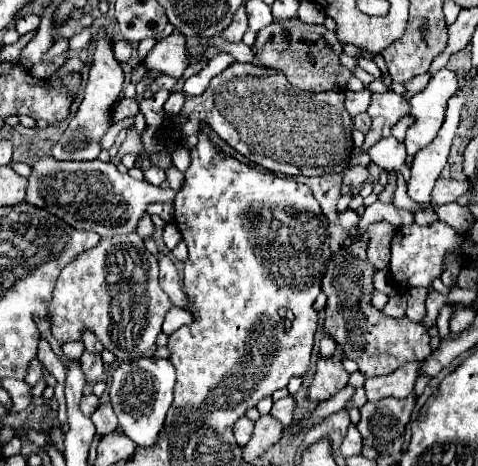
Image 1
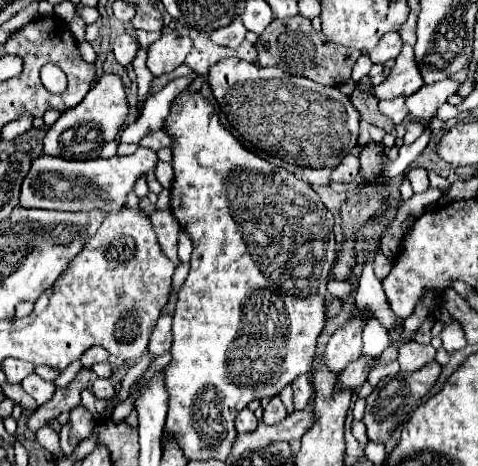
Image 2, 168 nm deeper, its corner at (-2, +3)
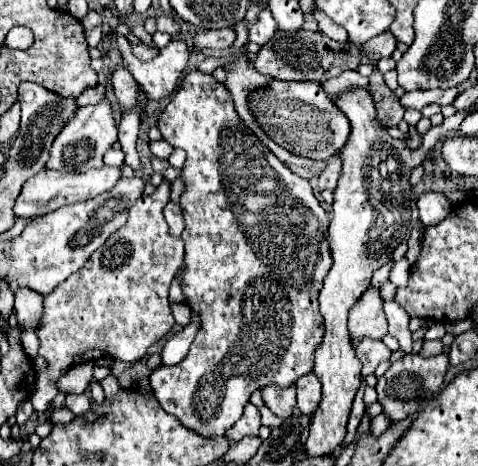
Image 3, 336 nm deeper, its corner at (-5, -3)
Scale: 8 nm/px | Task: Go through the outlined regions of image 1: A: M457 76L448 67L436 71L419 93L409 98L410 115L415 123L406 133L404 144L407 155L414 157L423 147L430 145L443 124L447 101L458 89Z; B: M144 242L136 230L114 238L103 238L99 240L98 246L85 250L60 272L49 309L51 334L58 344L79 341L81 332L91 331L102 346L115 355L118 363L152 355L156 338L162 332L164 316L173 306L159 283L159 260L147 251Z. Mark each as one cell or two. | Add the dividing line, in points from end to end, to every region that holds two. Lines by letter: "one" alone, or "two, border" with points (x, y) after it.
A: one
B: one

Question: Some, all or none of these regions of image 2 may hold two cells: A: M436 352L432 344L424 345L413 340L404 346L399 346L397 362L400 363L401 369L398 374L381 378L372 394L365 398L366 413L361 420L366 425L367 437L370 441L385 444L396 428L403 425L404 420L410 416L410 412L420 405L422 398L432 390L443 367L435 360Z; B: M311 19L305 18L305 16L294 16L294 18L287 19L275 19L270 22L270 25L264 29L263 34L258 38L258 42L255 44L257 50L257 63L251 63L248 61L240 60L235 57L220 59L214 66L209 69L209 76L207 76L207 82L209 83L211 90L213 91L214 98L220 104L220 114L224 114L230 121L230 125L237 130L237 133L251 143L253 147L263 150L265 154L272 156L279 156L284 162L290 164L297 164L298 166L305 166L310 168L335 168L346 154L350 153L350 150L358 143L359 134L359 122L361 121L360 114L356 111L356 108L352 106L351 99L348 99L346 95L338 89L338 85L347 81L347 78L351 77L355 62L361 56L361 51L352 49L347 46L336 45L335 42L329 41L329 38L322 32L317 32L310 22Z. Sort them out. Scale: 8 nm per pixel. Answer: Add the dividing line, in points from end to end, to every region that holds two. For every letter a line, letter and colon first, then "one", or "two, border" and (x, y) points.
A: two, border (434, 360), (410, 371), (400, 369)
B: two, border (256, 64), (277, 66), (290, 74), (336, 87)

